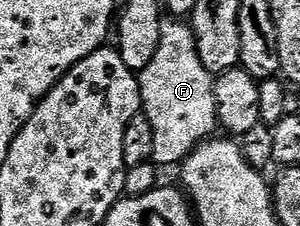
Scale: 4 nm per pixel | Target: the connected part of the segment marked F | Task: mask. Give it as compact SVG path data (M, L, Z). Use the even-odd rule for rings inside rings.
M168 17L161 22L158 53L154 53L150 65L146 65L146 69L139 72L138 78L140 80L142 115L150 125L150 129L154 129L154 137L150 148L151 162L155 163L157 168L160 169L172 166L175 168L177 165L183 164L192 150L205 142L215 132L212 130L217 130L218 127L216 122L216 98L214 97L214 76L205 69L198 57L196 38L187 22L176 17Z

